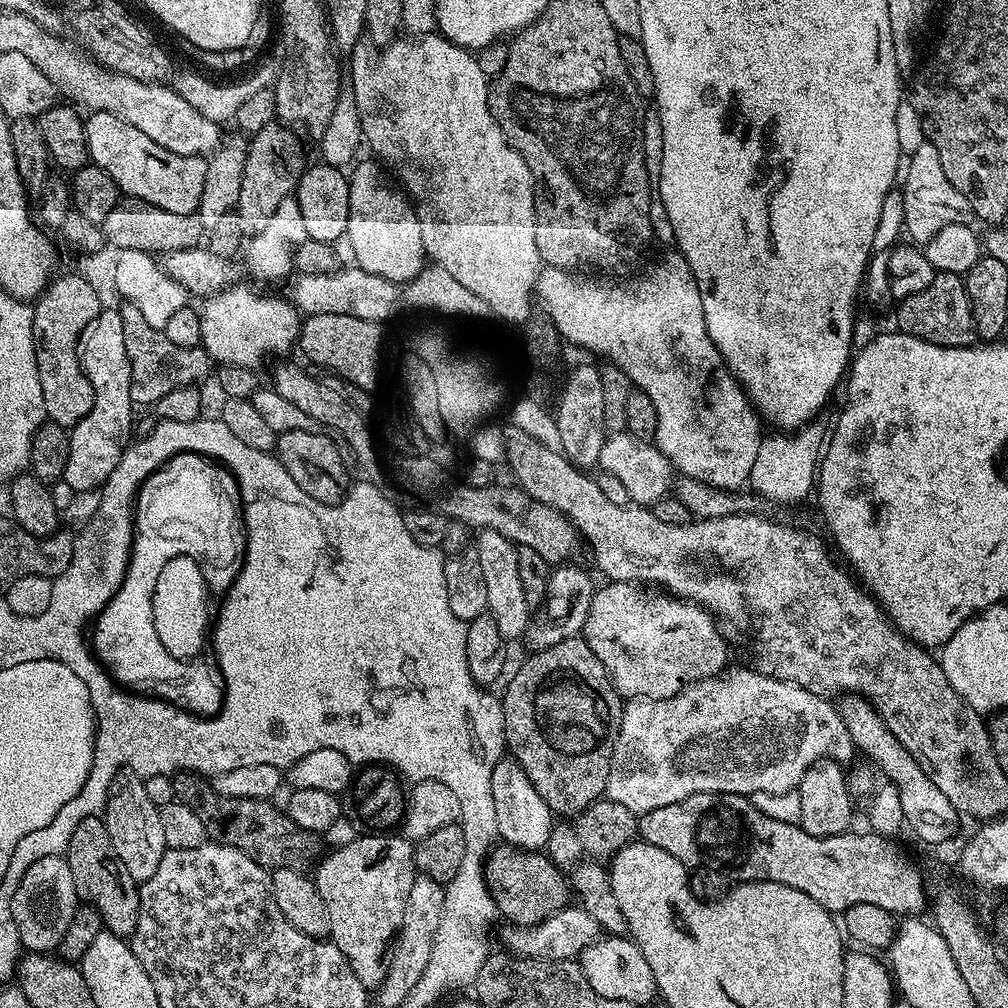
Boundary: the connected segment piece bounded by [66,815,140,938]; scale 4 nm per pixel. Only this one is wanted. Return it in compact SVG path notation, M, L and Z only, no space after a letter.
M99 815L86 818L74 828L74 834L70 836L66 859L70 874L74 874L77 897L98 910L107 931L128 938L138 922L140 890L138 881L130 878L130 870L126 870L122 858L118 858L118 850L114 850L113 835L110 830L106 830Z

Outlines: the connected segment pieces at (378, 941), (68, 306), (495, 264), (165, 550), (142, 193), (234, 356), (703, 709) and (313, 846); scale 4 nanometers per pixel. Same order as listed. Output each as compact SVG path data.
M360 834L357 840L325 855L314 871L316 889L330 914L331 943L342 950L350 970L358 974L358 982L369 990L379 989L386 978L390 949L404 921L410 886L418 875L413 841L392 835L396 834Z
M83 274L61 275L35 301L32 310L32 333L36 343L38 382L42 382L42 402L45 417L51 423L71 430L94 406L94 386L80 365L82 330L94 322L100 313L97 292L86 282Z
M420 34L412 40L400 38L393 43L383 45L379 51L371 43L361 42L351 52L352 83L350 83L350 89L357 100L363 139L366 141L367 147L370 146L377 152L375 155L385 165L391 168L392 164L391 171L394 173L395 179L402 185L403 191L414 201L416 217L419 218L422 226L422 246L425 257L431 263L442 266L442 270L447 270L453 278L458 278L458 282L462 282L462 286L466 286L466 290L470 290L472 294L478 294L488 303L488 308L495 317L501 321L509 320L510 323L517 324L517 326L523 325L534 312L532 298L534 302L534 293L537 291L542 267L538 252L538 238L536 237L536 181L532 178L532 171L524 160L524 156L515 152L508 145L508 139L502 134L502 130L490 110L488 105L490 77L482 72L477 57L469 49L459 48L457 44L451 44L446 37L439 34Z
M180 452L167 460L157 472L150 474L136 494L132 552L140 552L144 544L152 544L152 560L134 560L130 557L122 586L116 591L126 598L126 644L132 660L136 666L142 666L144 672L140 688L144 684L160 686L160 690L168 690L163 697L165 701L193 704L188 706L201 708L196 710L204 714L211 713L212 703L215 700L217 703L221 695L221 685L217 681L216 684L212 680L204 681L200 677L198 663L164 656L164 648L160 648L160 644L156 644L156 636L152 636L152 620L148 620L148 596L152 596L152 584L156 584L160 564L179 556L193 556L200 563L200 573L204 575L209 589L231 588L243 565L246 547L244 510L236 479L231 472L217 461L199 456L197 452Z
M113 112L91 113L84 120L84 133L86 134L89 161L104 170L125 197L150 202L154 206L162 206L162 210L171 210L173 214L191 216L195 213L202 198L202 186L206 183L208 160L205 157L174 154L170 150L158 146L158 142L146 138L146 134L142 134L142 130L130 126L121 116L115 116Z
M239 284L229 286L203 301L204 308L199 309L202 322L200 343L215 363L217 360L217 365L233 364L256 370L263 360L271 356L287 357L284 355L297 347L302 313L285 297L284 301L280 296L259 296L246 285Z
M729 667L719 676L688 685L669 700L628 700L612 751L607 799L643 814L699 792L782 794L799 789L806 770L819 760L845 762L854 756L852 739L835 703L748 668Z
M177 772L172 776L176 800L190 806L190 810L202 818L209 841L242 850L242 854L258 862L258 866L269 870L300 868L308 863L311 865L321 855L321 837L317 833L302 830L302 826L295 824L287 811L280 809L279 812L272 800L226 798L211 787L204 788L204 784L205 777L195 772Z

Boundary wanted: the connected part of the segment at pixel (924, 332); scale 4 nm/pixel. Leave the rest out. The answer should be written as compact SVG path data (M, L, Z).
M939 272L926 290L910 294L895 305L896 324L901 333L947 348L966 348L977 343L976 323L968 301L964 276L958 273Z

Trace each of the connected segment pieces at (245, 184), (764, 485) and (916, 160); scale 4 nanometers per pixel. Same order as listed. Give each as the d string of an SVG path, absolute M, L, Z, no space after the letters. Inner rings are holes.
M273 122L265 126L260 132L251 137L247 145L246 166L242 174L242 190L238 190L238 202L236 203L236 213L242 218L242 226L245 233L255 234L263 230L270 223L270 218L274 218L274 210L278 210L278 202L289 199L293 195L298 179L297 173L305 167L306 161L288 148L285 152L280 152L284 148L284 139L290 136L289 129ZM272 152L280 152L276 160L280 164L285 164L288 168L283 168L280 164L272 164Z
M817 418L803 424L801 428L785 431L783 434L765 435L758 446L758 458L750 469L748 484L751 491L761 501L770 500L774 504L796 504L811 497L820 467L820 457L830 435L829 425Z
M920 142L910 152L910 171L902 186L905 196L905 222L903 231L909 241L925 246L943 227L955 223L967 224L973 219L972 207L954 186L950 186L950 178L942 170L942 161L938 159L938 150L927 142Z

